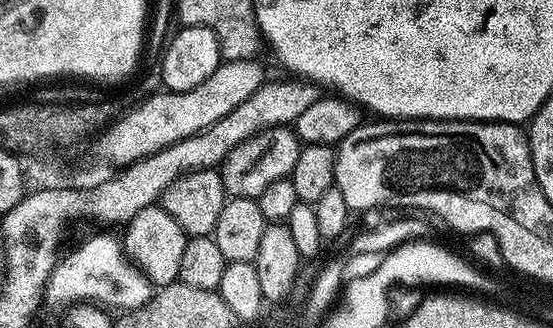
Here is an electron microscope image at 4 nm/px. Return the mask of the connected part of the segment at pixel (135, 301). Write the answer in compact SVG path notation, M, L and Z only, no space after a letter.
M99 232L96 238L76 248L72 254L60 257L55 271L47 281L46 297L56 298L62 304L90 302L103 308L116 306L116 311L135 310L149 301L153 295L153 284L138 267L133 265L123 252L120 239L110 238L110 233Z

